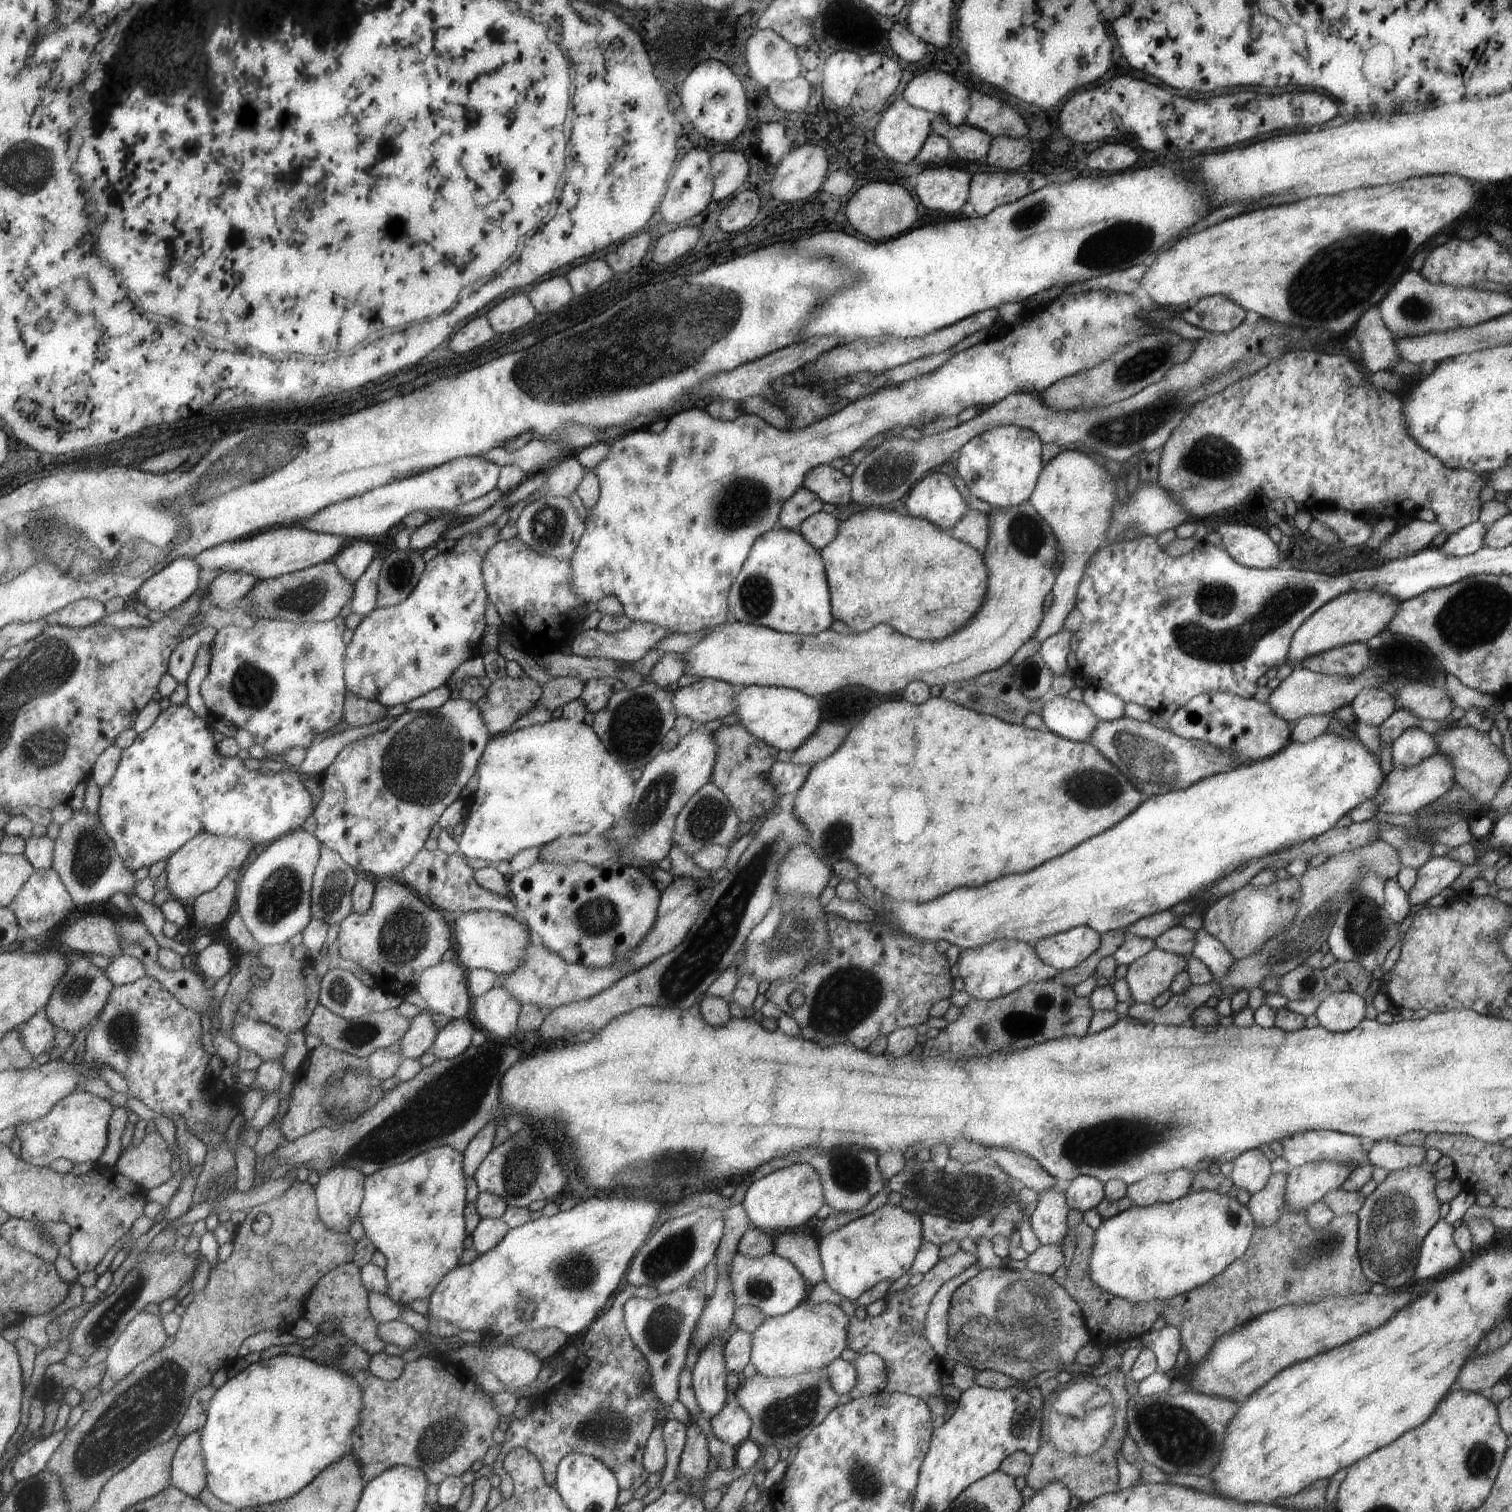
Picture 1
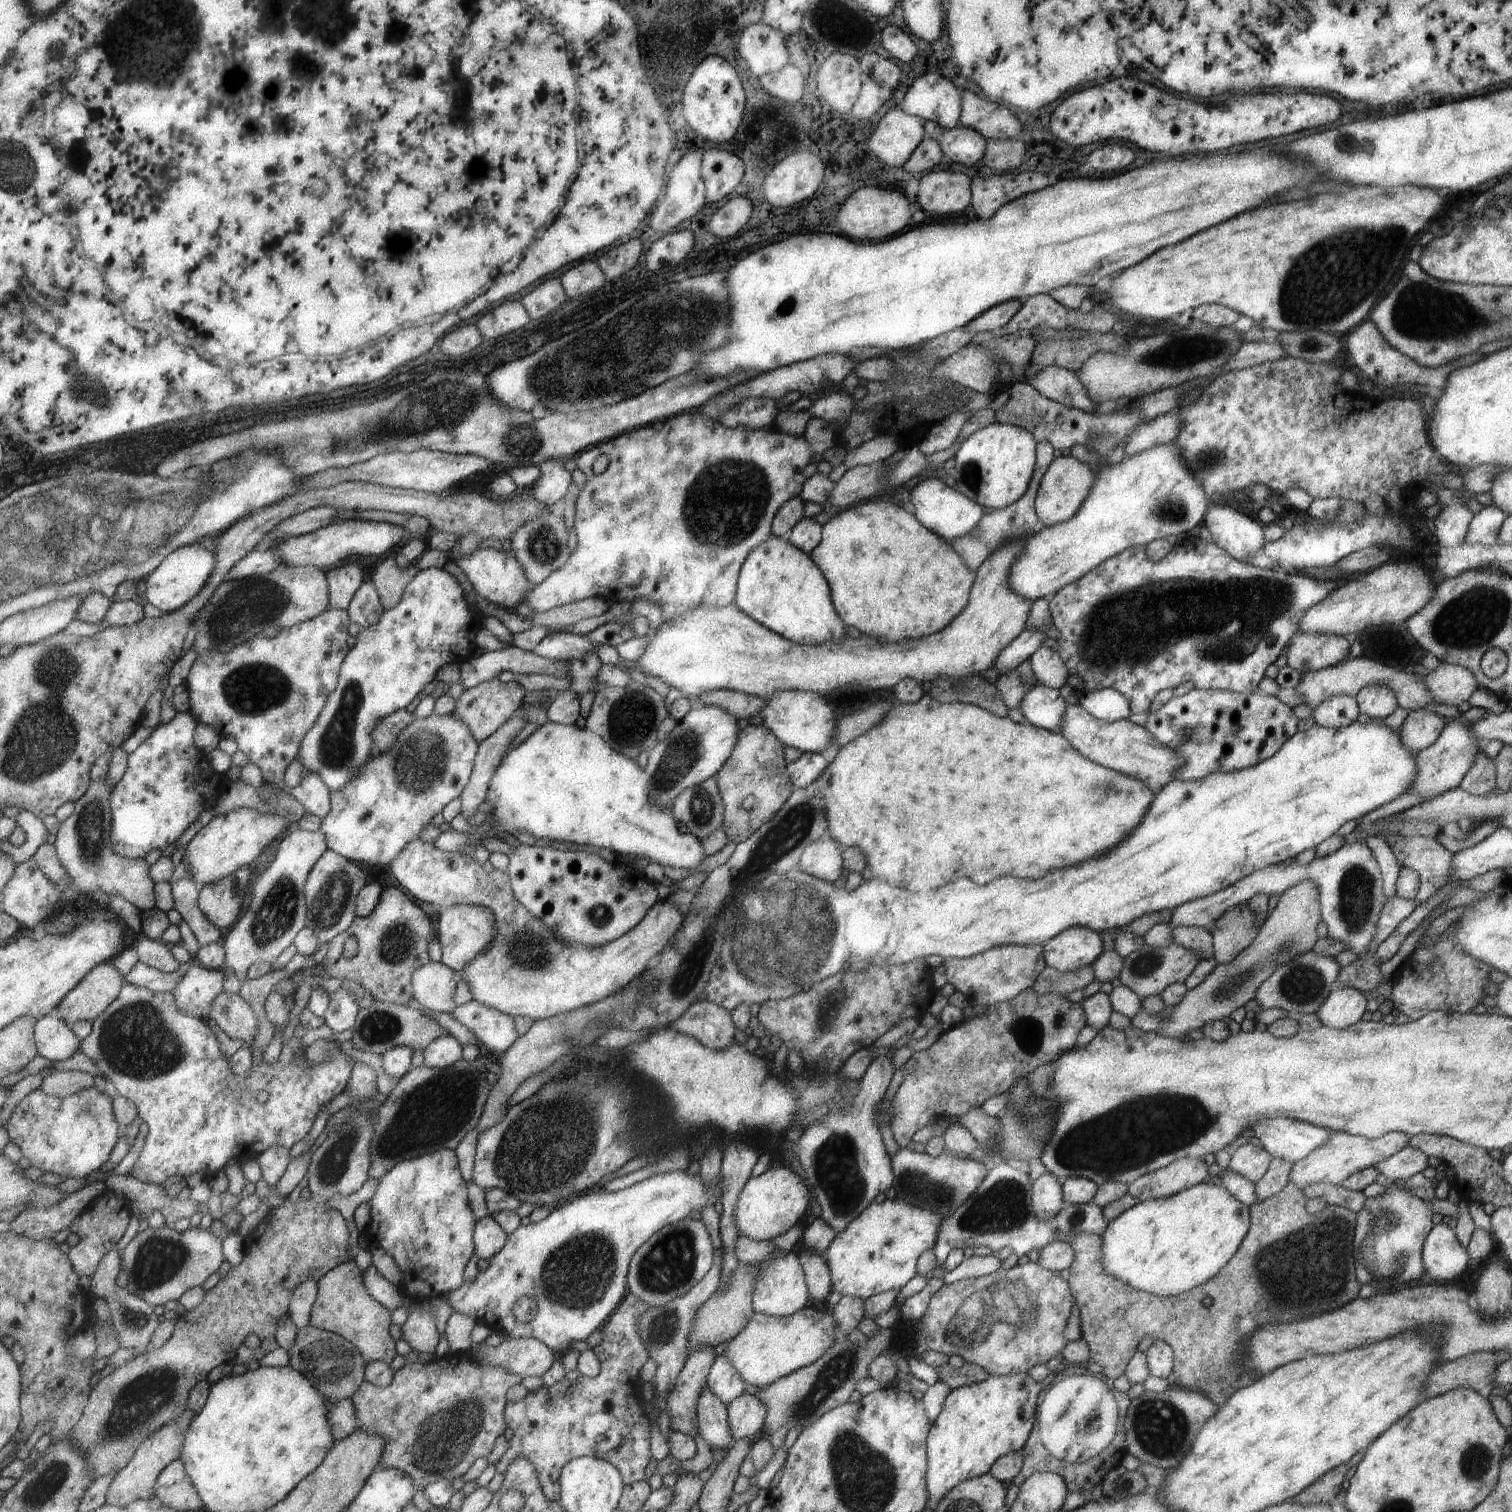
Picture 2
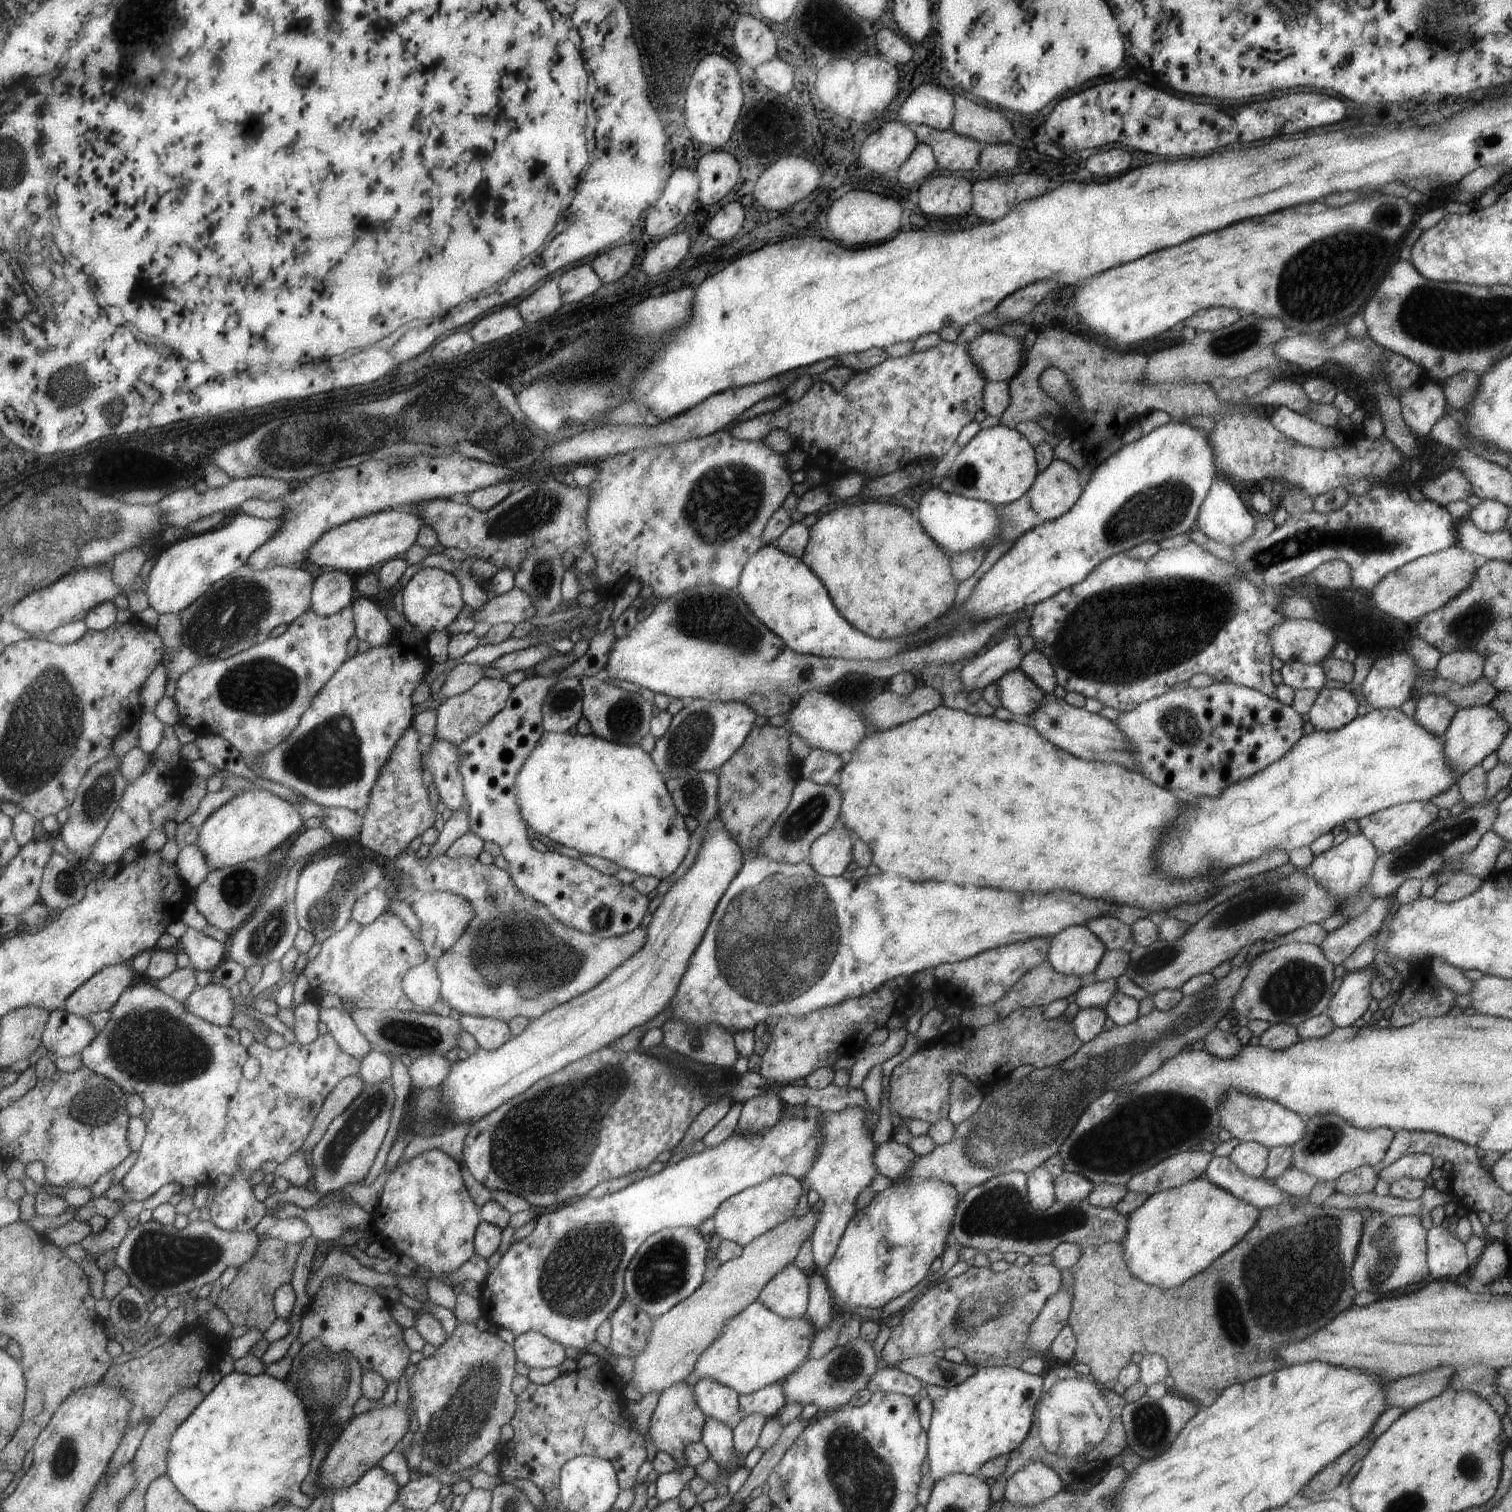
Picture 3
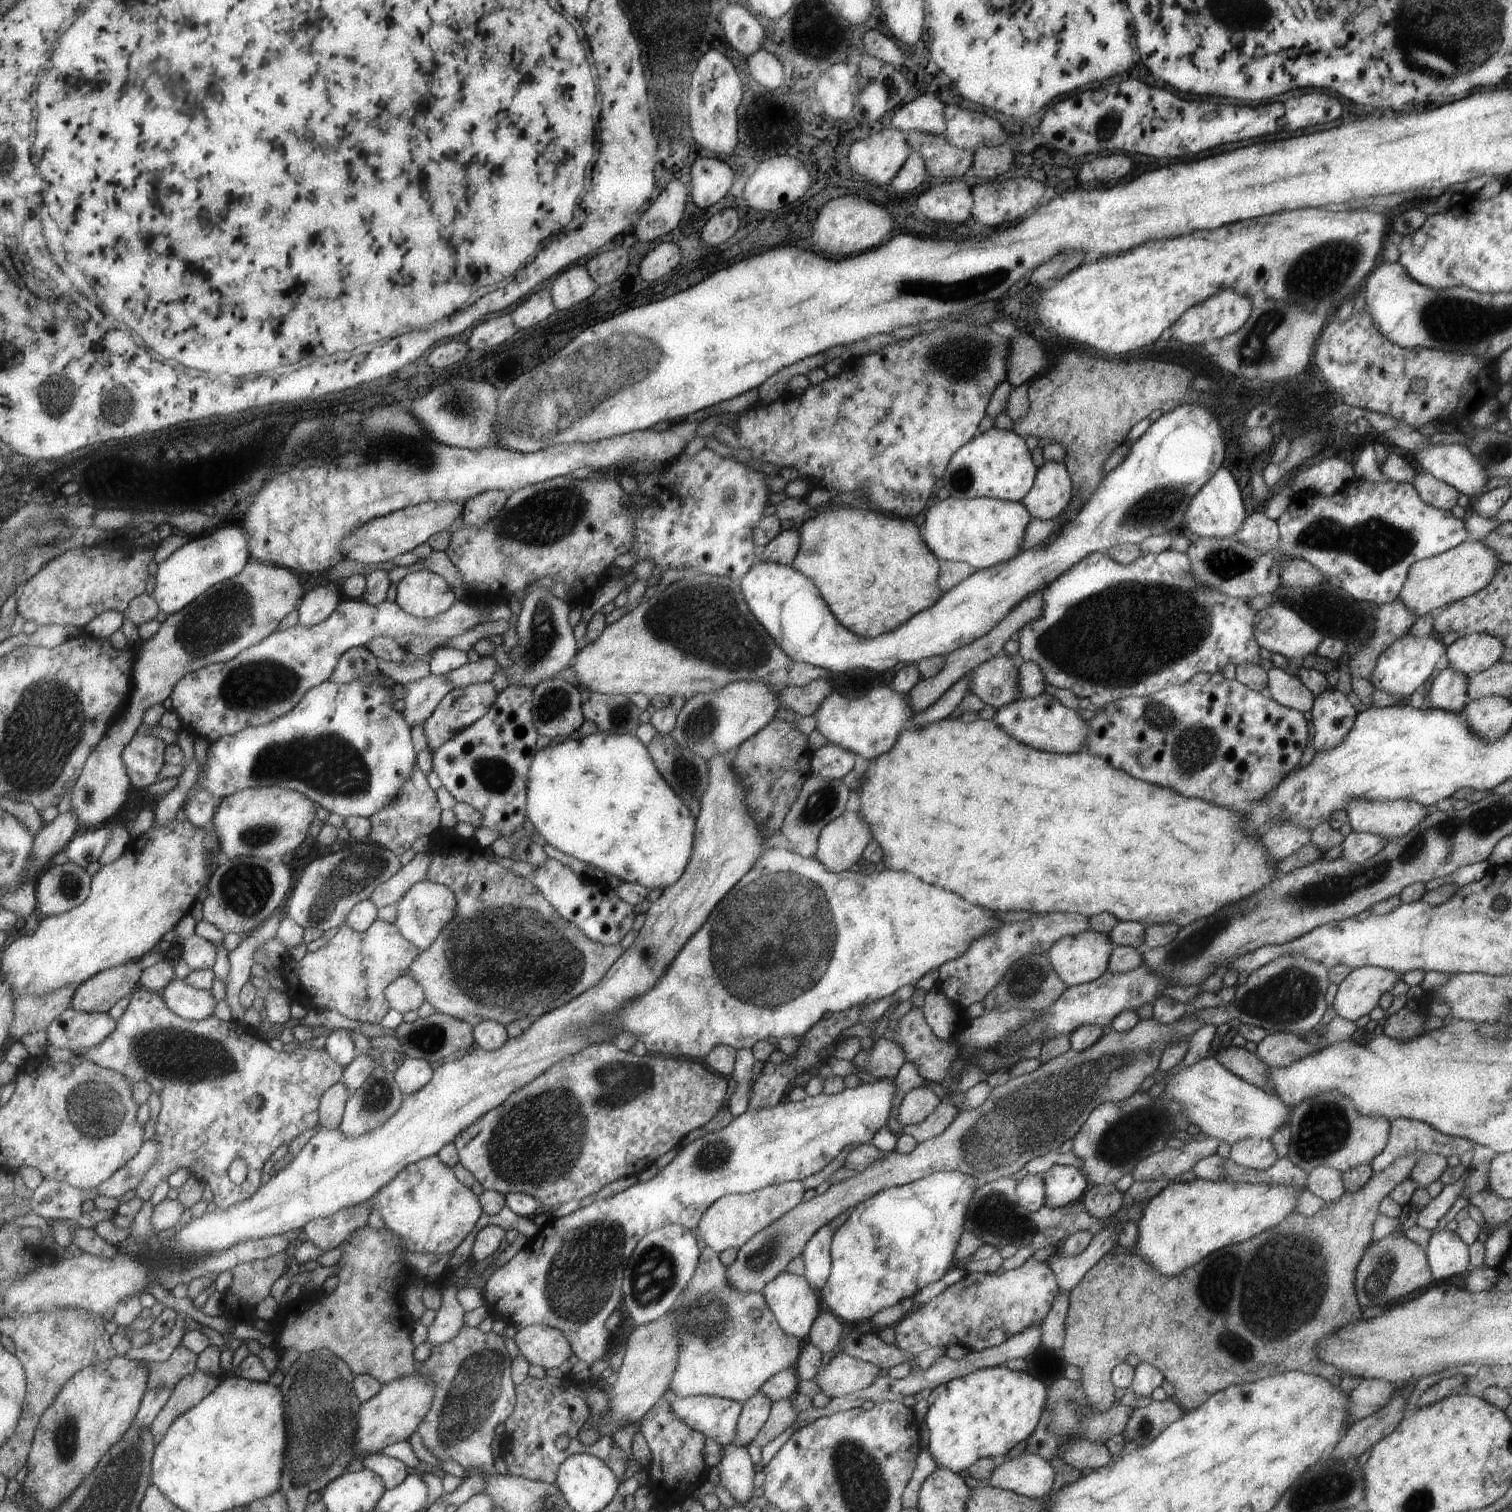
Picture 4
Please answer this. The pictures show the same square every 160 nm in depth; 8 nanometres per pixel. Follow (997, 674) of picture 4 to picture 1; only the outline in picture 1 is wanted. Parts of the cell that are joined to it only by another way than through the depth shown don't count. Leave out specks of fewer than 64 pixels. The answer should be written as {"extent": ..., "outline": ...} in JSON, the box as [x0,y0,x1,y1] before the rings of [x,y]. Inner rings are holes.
{"extent":[1039,694,1099,743],"outline":[[[1049,694],[1041,704],[1039,718],[1045,731],[1081,743],[1087,743],[1091,730],[1099,720],[1082,701],[1074,702],[1065,695],[1056,694]]]}

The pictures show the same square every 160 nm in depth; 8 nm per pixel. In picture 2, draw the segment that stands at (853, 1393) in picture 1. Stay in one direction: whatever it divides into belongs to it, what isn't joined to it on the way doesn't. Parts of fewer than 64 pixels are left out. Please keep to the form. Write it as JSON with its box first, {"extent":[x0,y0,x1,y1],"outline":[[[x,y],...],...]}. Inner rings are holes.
{"extent":[867,1261,1073,1384],"outline":[[[1030,1261],[972,1280],[957,1280],[949,1285],[943,1283],[931,1296],[928,1306],[916,1323],[917,1328],[910,1334],[910,1345],[895,1343],[892,1348],[896,1350],[896,1354],[893,1354],[890,1348],[888,1354],[879,1354],[873,1358],[867,1366],[867,1377],[875,1378],[881,1384],[894,1384],[897,1371],[895,1356],[897,1360],[901,1357],[907,1359],[911,1355],[920,1358],[920,1355],[928,1350],[942,1352],[948,1357],[958,1355],[963,1358],[964,1363],[975,1364],[992,1376],[1026,1373],[1031,1366],[1045,1365],[1051,1357],[1061,1353],[1063,1344],[1068,1342],[1063,1338],[1063,1328],[1071,1316],[1073,1302],[1064,1276]]]}

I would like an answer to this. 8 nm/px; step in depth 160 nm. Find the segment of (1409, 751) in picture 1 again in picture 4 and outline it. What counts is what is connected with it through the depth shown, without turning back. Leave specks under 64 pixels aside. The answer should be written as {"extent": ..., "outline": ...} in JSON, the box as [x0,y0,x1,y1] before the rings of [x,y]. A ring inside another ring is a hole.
{"extent":[1427,666,1467,714],"outline":[[[1447,666],[1440,670],[1431,682],[1427,696],[1429,709],[1444,710],[1453,714],[1461,714],[1466,705],[1467,676]]]}

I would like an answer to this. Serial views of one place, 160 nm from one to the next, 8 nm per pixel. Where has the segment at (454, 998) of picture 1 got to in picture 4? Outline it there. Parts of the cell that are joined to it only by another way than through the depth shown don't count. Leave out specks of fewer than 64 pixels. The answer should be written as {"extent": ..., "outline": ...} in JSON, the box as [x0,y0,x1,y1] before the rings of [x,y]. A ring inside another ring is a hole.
{"extent":[386,974,427,1014],"outline":[[[411,974],[399,977],[395,982],[387,985],[386,997],[392,1009],[402,1014],[409,1010],[418,1011],[427,1001],[425,988]]]}

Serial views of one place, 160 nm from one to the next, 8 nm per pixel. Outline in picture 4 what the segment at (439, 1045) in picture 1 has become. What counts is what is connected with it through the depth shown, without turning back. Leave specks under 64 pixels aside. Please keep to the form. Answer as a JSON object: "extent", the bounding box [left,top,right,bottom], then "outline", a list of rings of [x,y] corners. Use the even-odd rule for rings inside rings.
{"extent":[395,1058,434,1095],"outline":[[[405,1058],[403,1064],[396,1070],[395,1078],[406,1095],[412,1095],[424,1089],[434,1079],[433,1066],[425,1059]]]}

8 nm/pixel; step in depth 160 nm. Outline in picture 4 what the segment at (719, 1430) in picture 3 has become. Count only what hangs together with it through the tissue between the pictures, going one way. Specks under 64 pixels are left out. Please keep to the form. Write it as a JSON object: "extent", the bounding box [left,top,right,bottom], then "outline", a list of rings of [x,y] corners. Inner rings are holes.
{"extent":[717,1443,753,1502],"outline":[[[735,1443],[719,1445],[721,1456],[717,1463],[719,1484],[739,1502],[751,1498],[753,1490],[753,1463],[747,1449]]]}

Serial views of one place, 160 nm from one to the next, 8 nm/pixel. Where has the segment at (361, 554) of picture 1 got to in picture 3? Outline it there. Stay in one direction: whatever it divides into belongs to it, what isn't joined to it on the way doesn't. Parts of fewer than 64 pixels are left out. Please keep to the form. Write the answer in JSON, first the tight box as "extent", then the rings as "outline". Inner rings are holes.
{"extent":[310,570,357,616],"outline":[[[323,570],[315,578],[310,609],[321,616],[331,616],[351,607],[357,594],[356,578],[352,573]]]}

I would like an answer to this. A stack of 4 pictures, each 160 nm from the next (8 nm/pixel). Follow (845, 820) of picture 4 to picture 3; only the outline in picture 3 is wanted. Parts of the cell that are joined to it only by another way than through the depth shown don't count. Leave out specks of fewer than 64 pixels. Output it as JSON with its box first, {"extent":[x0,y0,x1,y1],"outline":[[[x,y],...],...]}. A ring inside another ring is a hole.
{"extent":[804,823,854,877],"outline":[[[837,823],[833,829],[811,843],[804,862],[821,876],[839,877],[845,869],[853,866],[853,840],[854,836],[851,836],[844,825]]]}

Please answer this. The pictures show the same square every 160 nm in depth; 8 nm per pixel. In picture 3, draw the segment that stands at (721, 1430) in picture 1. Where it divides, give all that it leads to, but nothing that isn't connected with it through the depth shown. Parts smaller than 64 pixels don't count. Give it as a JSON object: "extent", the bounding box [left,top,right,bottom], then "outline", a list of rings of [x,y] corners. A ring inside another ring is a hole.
{"extent":[738,1382,785,1419],"outline":[[[780,1382],[744,1395],[738,1395],[738,1411],[742,1418],[750,1414],[760,1414],[767,1419],[775,1418],[785,1404],[785,1395]]]}

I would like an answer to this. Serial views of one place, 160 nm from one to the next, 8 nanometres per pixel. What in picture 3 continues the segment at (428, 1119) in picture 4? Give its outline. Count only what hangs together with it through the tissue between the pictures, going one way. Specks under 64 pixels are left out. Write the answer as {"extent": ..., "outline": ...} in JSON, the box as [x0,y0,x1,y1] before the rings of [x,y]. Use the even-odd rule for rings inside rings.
{"extent":[442,814,742,1126],"outline":[[[718,814],[702,825],[707,830],[694,864],[670,887],[653,911],[641,949],[591,990],[530,1020],[519,1036],[512,1036],[494,1051],[479,1047],[466,1060],[454,1062],[443,1082],[442,1093],[448,1113],[452,1114],[452,1126],[486,1117],[548,1074],[593,1051],[611,1046],[616,1038],[631,1028],[643,1026],[665,1010],[691,955],[701,942],[718,900],[742,867],[741,848],[724,829]]]}

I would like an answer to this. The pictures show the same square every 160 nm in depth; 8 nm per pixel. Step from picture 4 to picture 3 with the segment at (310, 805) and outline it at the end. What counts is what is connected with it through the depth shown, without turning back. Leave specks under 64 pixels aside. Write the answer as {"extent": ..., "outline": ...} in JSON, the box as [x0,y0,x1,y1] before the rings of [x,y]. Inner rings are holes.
{"extent":[197,789,303,870],"outline":[[[263,789],[245,790],[228,803],[221,805],[205,820],[200,829],[198,829],[197,846],[206,856],[211,870],[222,869],[249,859],[265,860],[269,852],[273,852],[277,846],[281,846],[303,824],[303,818],[297,812],[297,808],[293,808],[293,803]]]}

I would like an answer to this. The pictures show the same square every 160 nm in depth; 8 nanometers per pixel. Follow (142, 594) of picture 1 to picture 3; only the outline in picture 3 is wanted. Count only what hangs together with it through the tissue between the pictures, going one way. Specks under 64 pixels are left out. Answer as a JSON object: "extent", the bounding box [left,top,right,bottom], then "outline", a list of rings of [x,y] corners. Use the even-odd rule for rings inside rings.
{"extent":[146,514,283,614],"outline":[[[238,514],[228,525],[205,534],[184,536],[167,547],[156,560],[146,590],[150,606],[159,614],[182,613],[202,597],[218,580],[248,564],[250,556],[279,532],[283,519],[260,519]]]}

